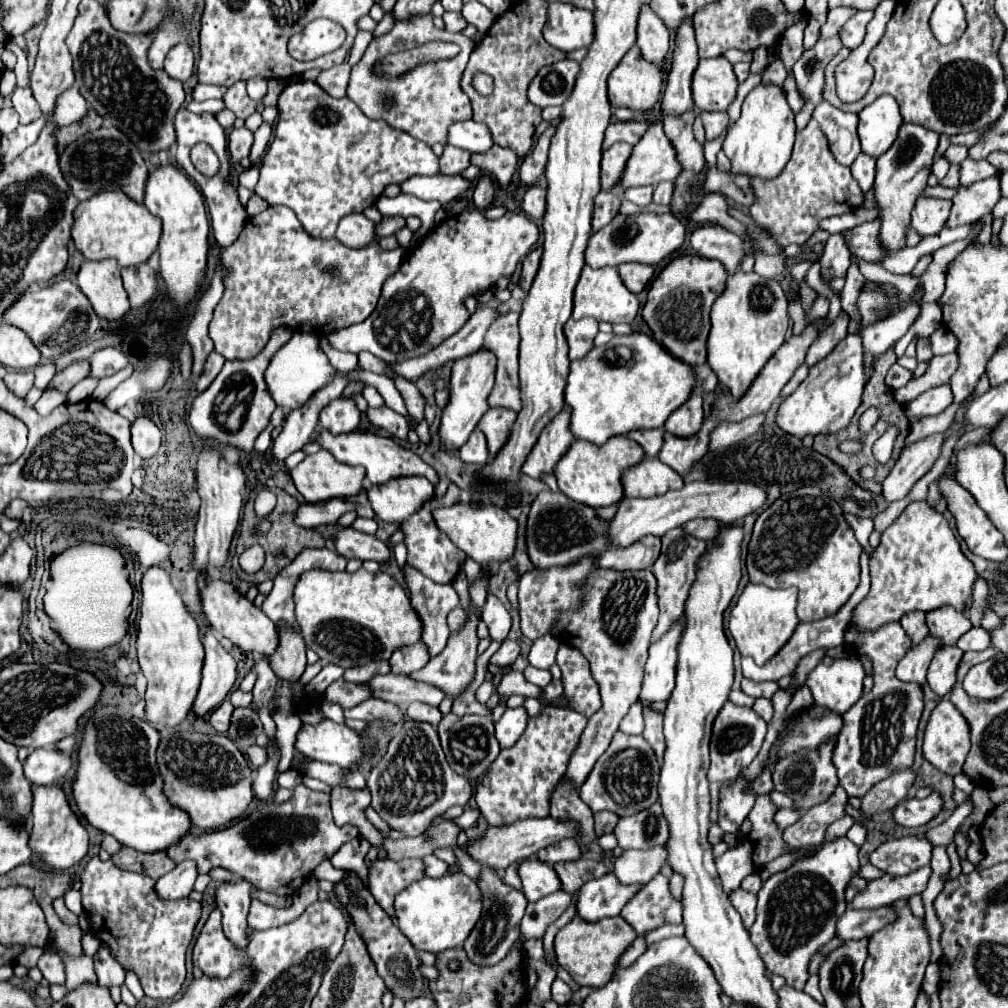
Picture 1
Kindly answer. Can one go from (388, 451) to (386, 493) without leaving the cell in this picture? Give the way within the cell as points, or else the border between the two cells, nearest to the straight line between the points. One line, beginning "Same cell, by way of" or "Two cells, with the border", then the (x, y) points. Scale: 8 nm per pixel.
Two cells, with the border (373, 484), (381, 485), (393, 478), (419, 475), (424, 476), (436, 486)

